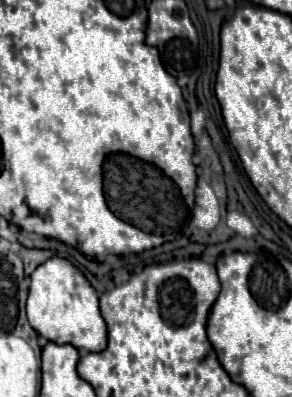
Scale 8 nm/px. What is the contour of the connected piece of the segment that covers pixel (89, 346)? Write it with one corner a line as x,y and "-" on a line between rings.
53,256
45,264
41,264
33,274
31,274
31,286
29,286
29,300
27,300
27,318
29,324
37,334
47,338
49,342
55,344
71,344
81,352
101,352
107,348
107,334
103,340
103,316
99,312
99,296
93,290
93,286
85,280
85,276
65,258

